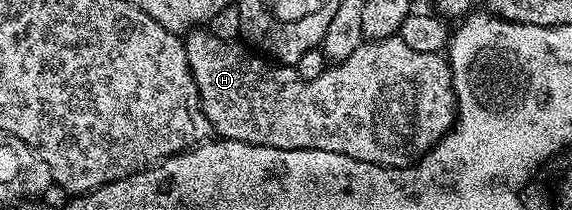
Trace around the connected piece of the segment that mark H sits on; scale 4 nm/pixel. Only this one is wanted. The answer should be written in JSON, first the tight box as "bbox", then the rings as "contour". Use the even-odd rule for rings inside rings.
{"bbox":[184,27,457,169],"contour":[[[204,27],[193,28],[187,34],[184,46],[186,47],[186,55],[190,63],[190,71],[194,75],[196,86],[198,87],[200,106],[204,108],[204,114],[210,119],[213,130],[221,138],[229,141],[245,141],[251,145],[278,147],[279,149],[330,151],[331,153],[350,155],[350,159],[358,159],[362,163],[384,165],[388,169],[403,169],[409,165],[416,164],[420,158],[429,153],[451,131],[456,123],[457,90],[453,86],[452,68],[448,66],[447,60],[439,53],[423,53],[422,51],[414,51],[414,47],[406,47],[406,43],[399,35],[387,37],[381,41],[365,40],[364,44],[358,47],[358,51],[354,51],[354,55],[350,55],[350,59],[329,64],[327,71],[322,75],[318,75],[318,79],[313,81],[303,81],[293,66],[276,64],[260,55],[251,57],[248,54],[250,49],[247,44],[241,43],[239,40],[223,41],[218,39],[218,35],[209,33],[207,28]]]}

